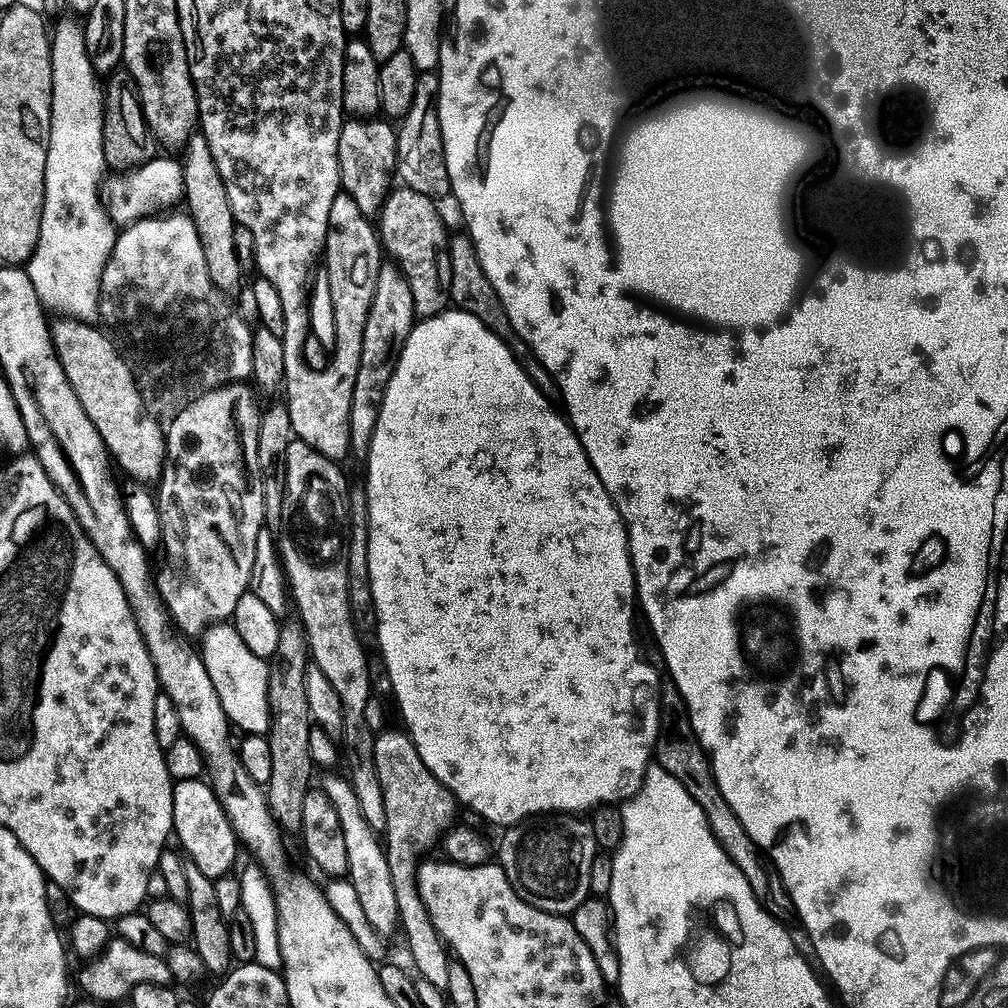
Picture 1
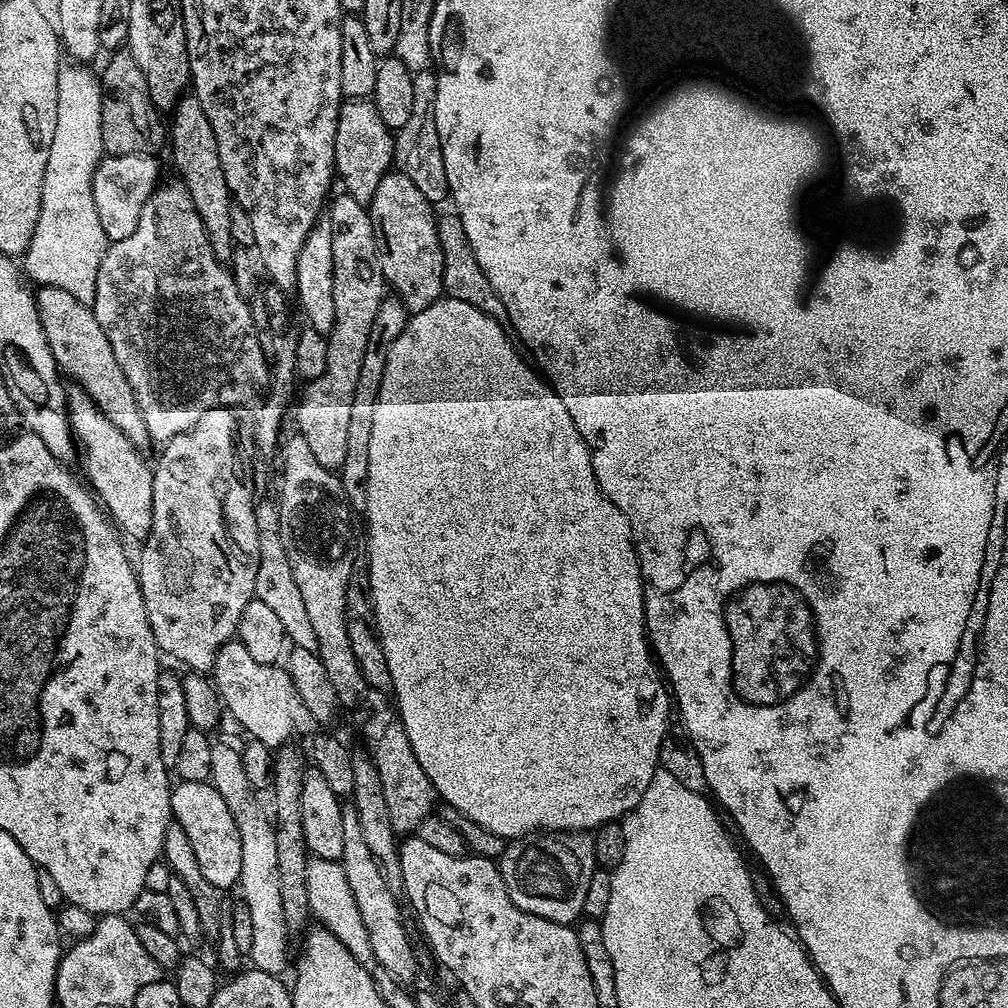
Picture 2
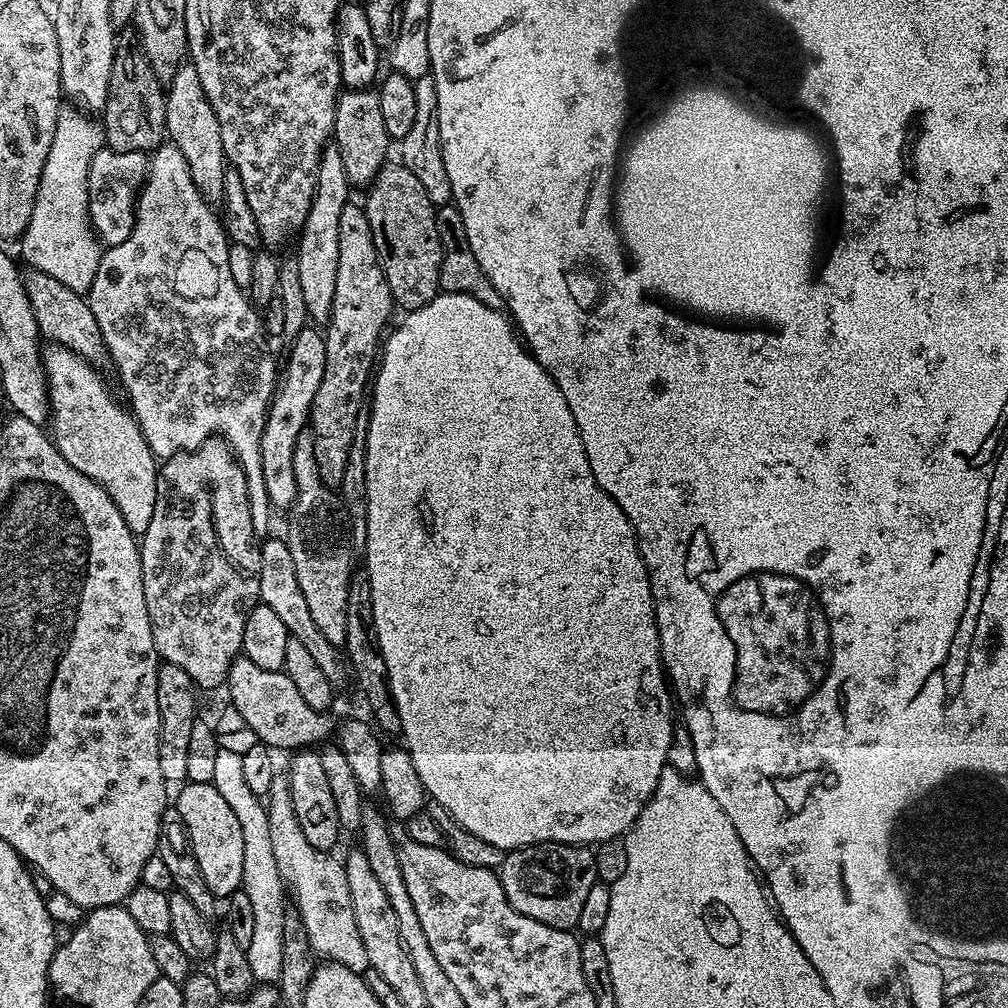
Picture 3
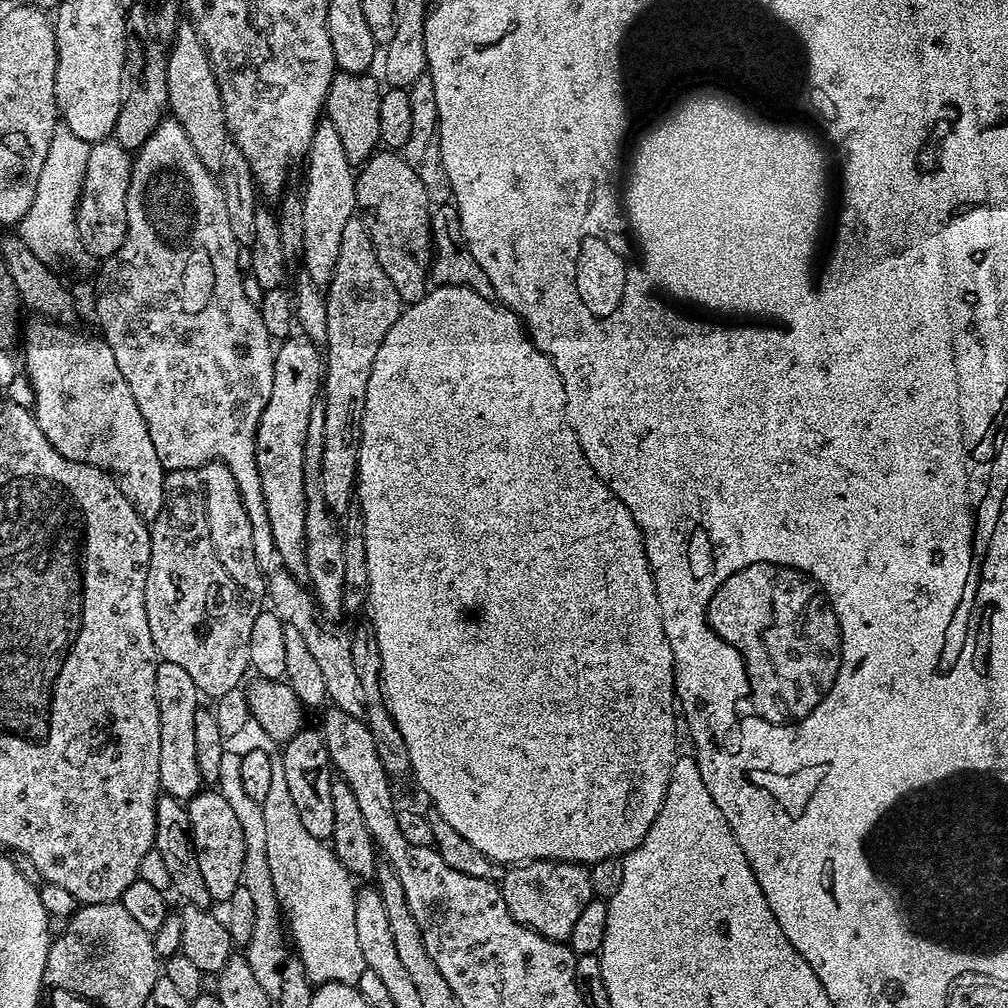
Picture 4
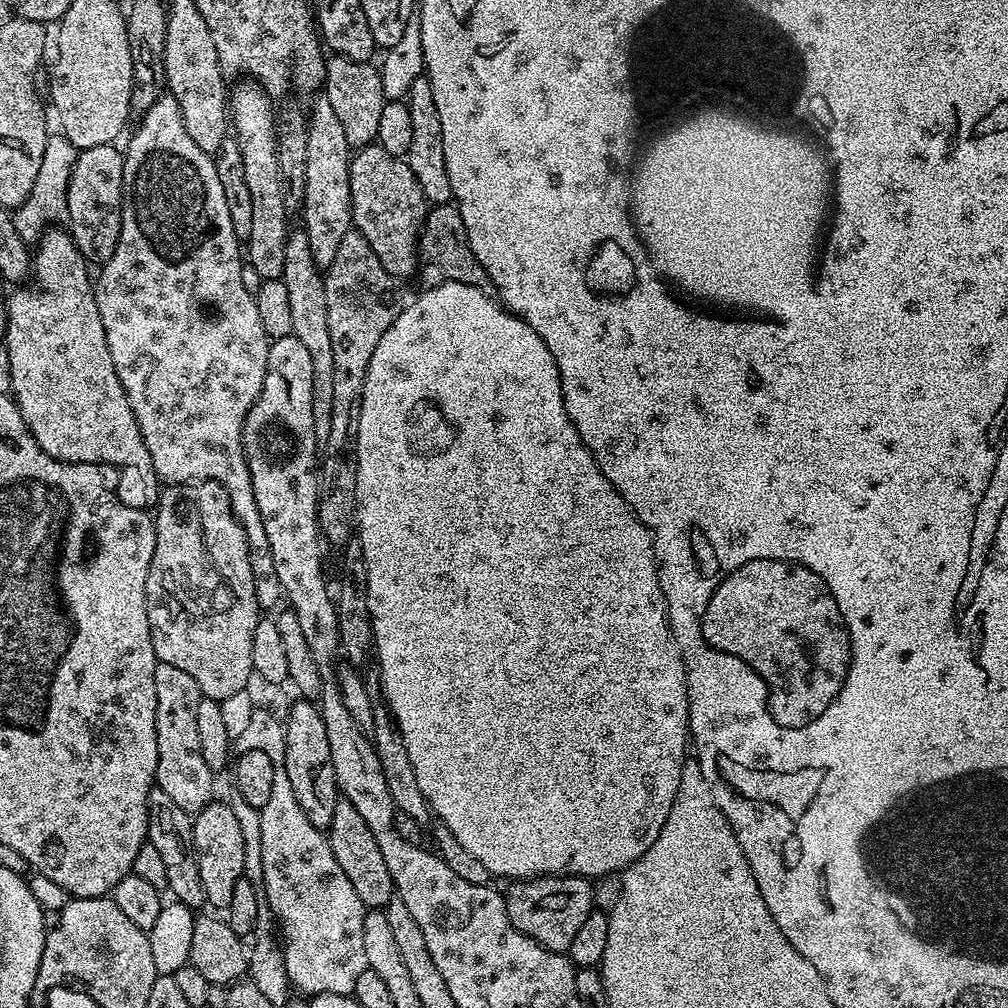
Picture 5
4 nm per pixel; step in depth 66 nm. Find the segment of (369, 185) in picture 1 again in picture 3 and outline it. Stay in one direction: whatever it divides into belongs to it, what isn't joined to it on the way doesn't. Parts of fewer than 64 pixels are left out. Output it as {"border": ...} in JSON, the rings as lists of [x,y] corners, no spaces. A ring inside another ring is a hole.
{"border":[[[349,88],[341,91],[336,100],[334,144],[342,156],[343,169],[349,183],[352,186],[371,185],[372,179],[379,174],[389,159],[390,147],[386,125],[382,123],[382,109],[378,107],[378,91],[367,88]]]}

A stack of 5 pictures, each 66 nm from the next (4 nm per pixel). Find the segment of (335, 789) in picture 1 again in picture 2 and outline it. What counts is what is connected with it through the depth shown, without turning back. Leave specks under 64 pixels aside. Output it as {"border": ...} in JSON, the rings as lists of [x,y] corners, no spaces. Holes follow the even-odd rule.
{"border":[[[351,806],[342,807],[342,831],[344,845],[339,863],[346,870],[346,882],[350,882],[354,903],[362,913],[362,922],[366,926],[366,935],[370,937],[376,964],[390,970],[400,984],[411,985],[411,980],[416,976],[416,952],[412,949],[412,940],[408,937],[408,928],[400,913],[401,901],[392,893],[390,886],[386,886],[386,878],[382,878],[382,870],[378,870],[378,862],[374,862],[374,854],[370,854],[370,849],[362,839],[358,814]]]}

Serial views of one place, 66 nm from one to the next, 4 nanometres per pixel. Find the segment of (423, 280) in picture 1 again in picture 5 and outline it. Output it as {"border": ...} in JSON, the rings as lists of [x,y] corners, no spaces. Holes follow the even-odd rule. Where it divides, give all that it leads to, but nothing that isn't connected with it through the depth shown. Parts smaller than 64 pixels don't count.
{"border":[[[373,142],[351,157],[348,170],[355,231],[361,232],[366,242],[370,242],[370,250],[378,254],[378,262],[382,262],[393,278],[412,276],[415,272],[417,275],[420,234],[430,205],[407,159],[386,154],[380,144]]]}

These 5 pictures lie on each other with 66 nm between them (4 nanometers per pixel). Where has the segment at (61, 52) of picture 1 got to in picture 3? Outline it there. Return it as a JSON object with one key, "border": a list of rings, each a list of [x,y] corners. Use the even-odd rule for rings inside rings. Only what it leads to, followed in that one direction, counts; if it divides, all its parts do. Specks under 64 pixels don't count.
{"border":[[[72,106],[61,107],[58,114],[50,154],[46,154],[46,166],[42,166],[34,210],[19,244],[32,268],[50,274],[50,278],[58,278],[70,290],[87,294],[94,274],[98,274],[102,255],[102,245],[88,221],[88,171],[94,154],[105,147],[105,138],[103,127],[97,121],[95,124],[91,115],[68,107]]]}

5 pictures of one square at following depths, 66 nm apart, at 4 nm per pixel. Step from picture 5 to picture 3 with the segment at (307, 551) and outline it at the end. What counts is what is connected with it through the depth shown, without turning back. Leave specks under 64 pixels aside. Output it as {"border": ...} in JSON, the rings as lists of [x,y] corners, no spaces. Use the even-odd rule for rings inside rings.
{"border":[[[307,326],[294,341],[288,359],[283,361],[282,375],[272,397],[270,411],[264,417],[262,430],[262,478],[266,482],[268,503],[273,509],[291,509],[296,501],[294,482],[294,448],[310,424],[312,404],[326,374],[325,333],[319,327]]]}

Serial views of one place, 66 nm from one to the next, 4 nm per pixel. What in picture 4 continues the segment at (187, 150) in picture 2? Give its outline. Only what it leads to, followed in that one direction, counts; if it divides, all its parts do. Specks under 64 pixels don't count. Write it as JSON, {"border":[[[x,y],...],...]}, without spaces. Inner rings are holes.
{"border":[[[190,22],[176,25],[174,39],[167,49],[168,53],[168,108],[171,119],[180,123],[186,130],[186,138],[190,138],[190,146],[194,146],[194,154],[213,174],[219,173],[222,166],[222,154],[230,144],[222,96],[218,90],[216,75],[210,66],[208,52],[200,35]]]}

